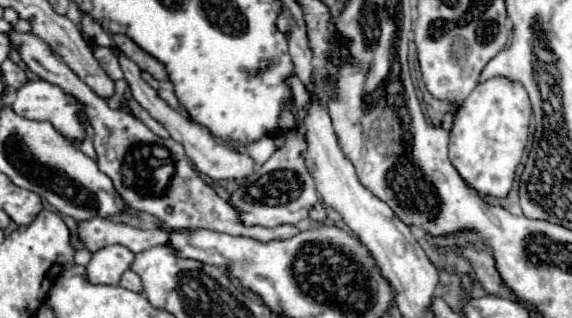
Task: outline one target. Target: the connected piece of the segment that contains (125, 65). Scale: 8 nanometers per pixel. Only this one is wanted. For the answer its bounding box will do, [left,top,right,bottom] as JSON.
[119,54,255,180]

